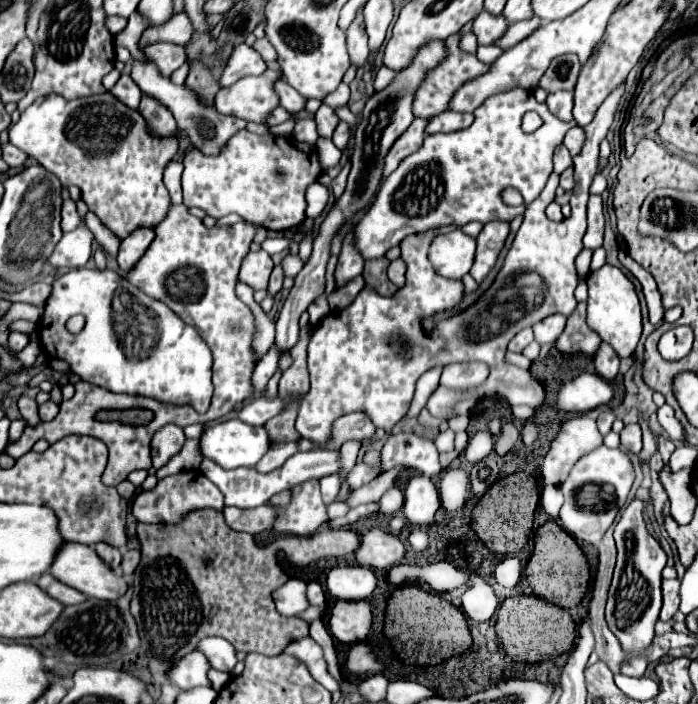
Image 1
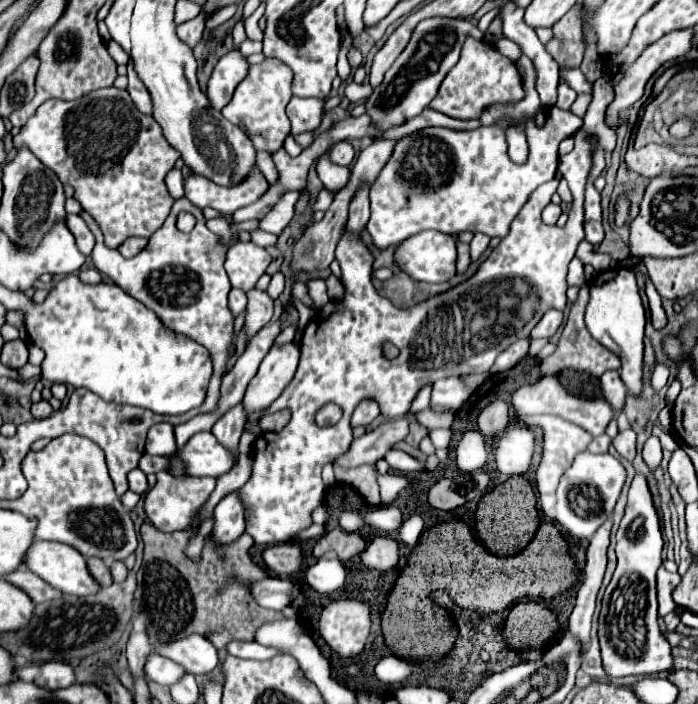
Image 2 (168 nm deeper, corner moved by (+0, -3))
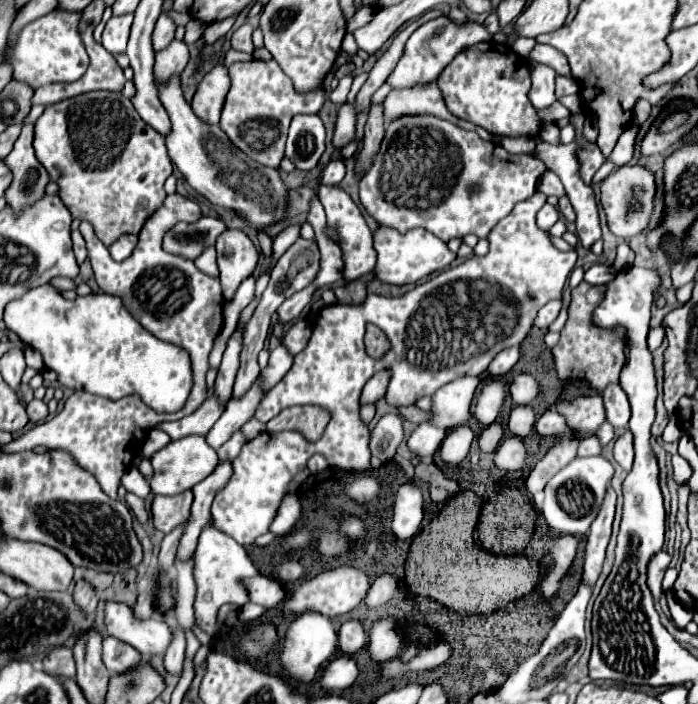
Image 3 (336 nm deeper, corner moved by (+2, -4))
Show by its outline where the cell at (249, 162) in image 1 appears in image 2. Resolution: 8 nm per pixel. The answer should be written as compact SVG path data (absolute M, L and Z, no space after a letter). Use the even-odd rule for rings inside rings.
M254 168L250 172L250 176L238 186L224 188L224 186L218 186L218 184L210 182L204 176L192 174L184 182L184 188L186 188L186 198L192 204L196 204L200 208L210 206L210 208L214 208L218 212L232 214L234 210L256 202L268 190L268 182L262 176L262 172L258 168Z

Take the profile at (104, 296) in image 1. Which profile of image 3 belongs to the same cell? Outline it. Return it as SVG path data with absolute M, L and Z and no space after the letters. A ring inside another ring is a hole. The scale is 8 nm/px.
M42 285L30 289L20 299L10 301L4 311L4 323L10 331L18 333L24 343L42 353L46 369L58 375L58 383L62 387L86 391L106 399L138 395L156 413L180 411L192 391L194 379L188 351L178 345L156 339L130 315L130 311L126 311L120 297L108 293L90 293L86 297L76 297L74 301L68 301L52 285Z

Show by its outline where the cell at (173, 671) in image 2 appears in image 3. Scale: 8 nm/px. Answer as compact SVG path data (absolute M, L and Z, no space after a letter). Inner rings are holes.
M106 637L102 659L104 659L104 665L108 667L110 673L122 675L124 671L134 669L142 661L142 655L134 647L126 645L114 637Z

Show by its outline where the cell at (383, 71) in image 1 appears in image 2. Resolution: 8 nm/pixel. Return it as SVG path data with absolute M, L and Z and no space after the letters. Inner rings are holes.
M354 80L346 84L344 88L344 96L350 100L350 102L362 102L368 98L368 94L372 94L373 88L368 82L362 82L362 84L356 84Z

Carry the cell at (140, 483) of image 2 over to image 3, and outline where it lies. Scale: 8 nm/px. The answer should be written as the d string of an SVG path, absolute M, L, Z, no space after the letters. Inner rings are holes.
M130 467L124 477L122 477L122 485L126 487L126 491L138 495L138 497L146 497L150 493L150 485L146 483L146 479L142 477L142 473L138 471L138 467Z

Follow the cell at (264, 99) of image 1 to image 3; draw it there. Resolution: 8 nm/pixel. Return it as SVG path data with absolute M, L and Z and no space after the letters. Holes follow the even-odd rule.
M250 61L250 63L234 63L230 65L232 85L226 95L226 103L222 109L220 127L222 131L238 145L238 149L246 151L254 161L278 167L284 157L284 143L288 135L290 119L298 113L318 113L326 99L324 85L318 87L316 93L298 95L292 87L290 77L280 69L280 65L270 61Z

